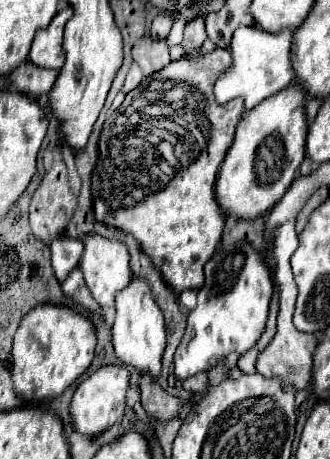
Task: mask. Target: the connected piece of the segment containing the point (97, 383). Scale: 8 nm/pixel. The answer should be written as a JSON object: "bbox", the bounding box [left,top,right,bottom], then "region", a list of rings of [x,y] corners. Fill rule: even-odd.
{"bbox":[69,365,129,437],"region":[[[115,365],[101,367],[99,371],[89,375],[85,381],[81,381],[71,399],[71,407],[69,407],[75,429],[91,437],[107,431],[115,421],[123,417],[127,387],[129,387],[129,371],[125,367],[115,367]]]}

